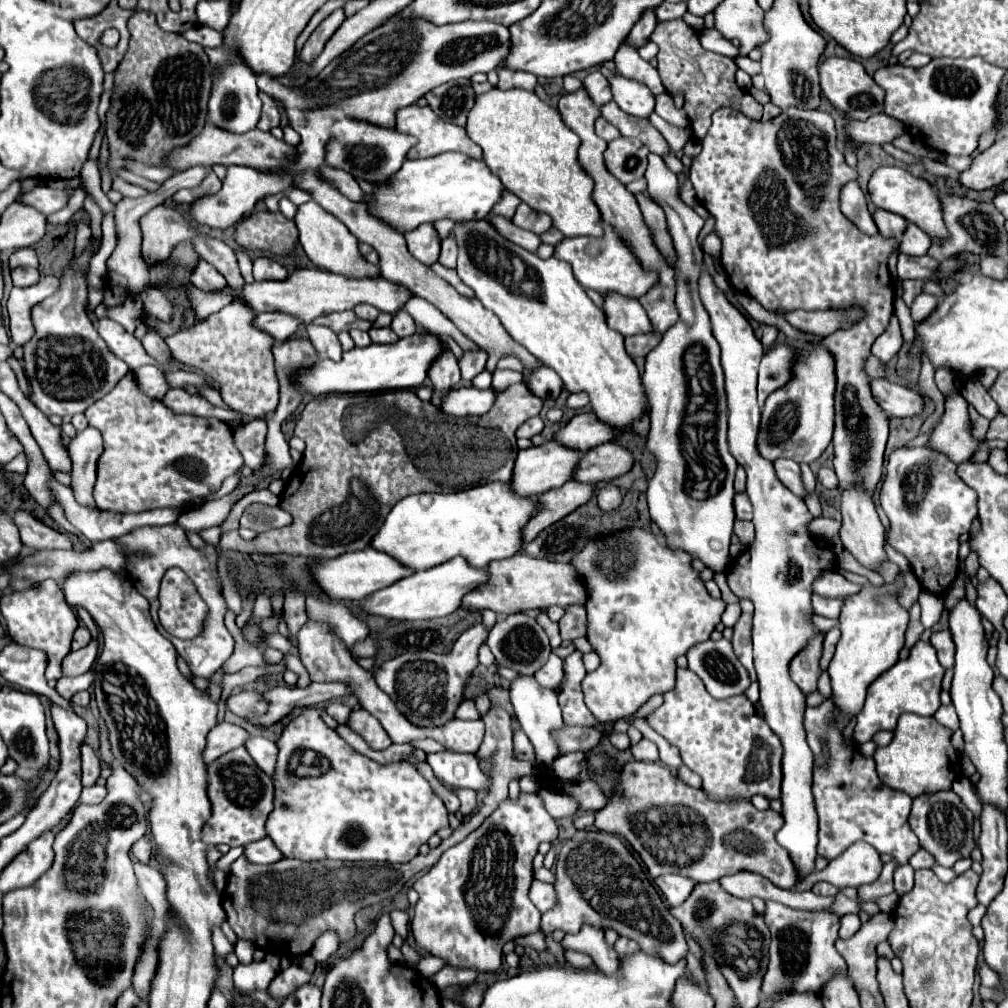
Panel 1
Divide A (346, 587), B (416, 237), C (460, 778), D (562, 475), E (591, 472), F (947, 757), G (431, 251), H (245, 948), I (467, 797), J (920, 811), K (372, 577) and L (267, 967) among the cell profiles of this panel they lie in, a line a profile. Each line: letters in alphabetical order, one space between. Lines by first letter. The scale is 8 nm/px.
A K
B G
C
D
E
F
H
I
J
L

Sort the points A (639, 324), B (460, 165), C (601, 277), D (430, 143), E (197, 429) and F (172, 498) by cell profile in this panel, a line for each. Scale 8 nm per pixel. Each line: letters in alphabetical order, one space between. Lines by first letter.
A
B
C
D
E F

